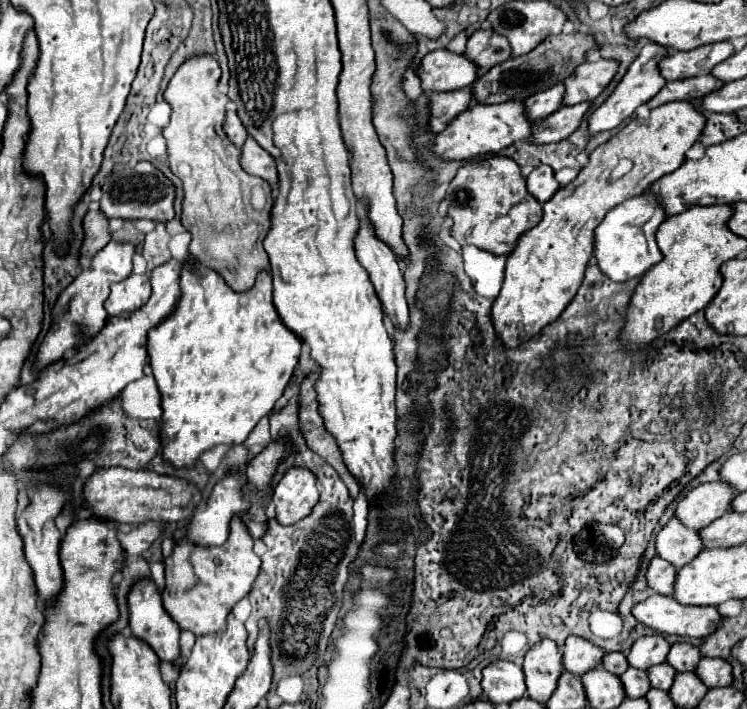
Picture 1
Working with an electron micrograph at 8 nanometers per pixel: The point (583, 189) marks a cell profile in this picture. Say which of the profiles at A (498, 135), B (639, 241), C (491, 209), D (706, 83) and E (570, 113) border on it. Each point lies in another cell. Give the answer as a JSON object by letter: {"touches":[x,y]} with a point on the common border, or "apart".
{"A":"apart","B":{"touches":[605,216]},"C":{"touches":[528,229]},"D":{"touches":[674,100]},"E":"apart"}

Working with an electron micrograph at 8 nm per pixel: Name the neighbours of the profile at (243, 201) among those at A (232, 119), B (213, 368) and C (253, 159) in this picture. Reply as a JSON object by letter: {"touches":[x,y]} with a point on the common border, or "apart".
{"A":{"touches":[231,140]},"B":{"touches":[223,276]},"C":{"touches":[248,171]}}

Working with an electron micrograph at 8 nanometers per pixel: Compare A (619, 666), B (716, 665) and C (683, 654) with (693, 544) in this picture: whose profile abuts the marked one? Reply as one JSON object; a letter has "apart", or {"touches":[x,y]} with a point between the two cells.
{"A":"apart","B":"apart","C":"apart"}

